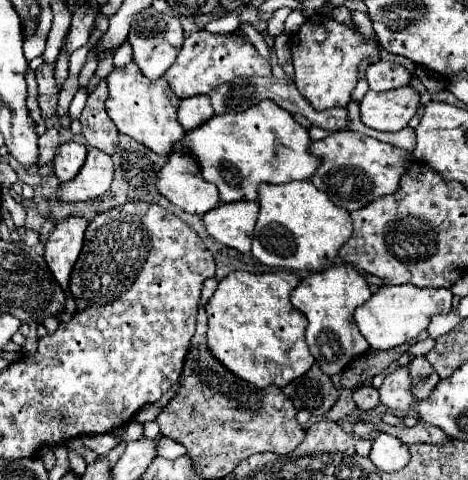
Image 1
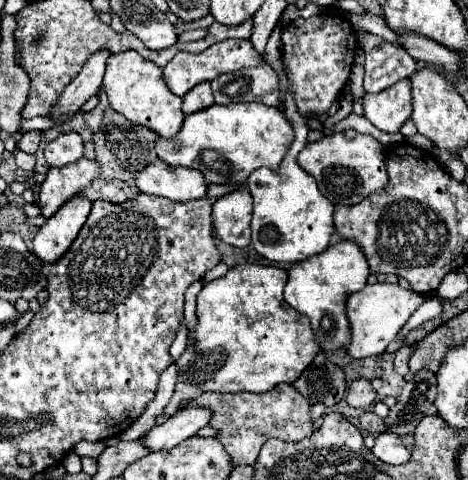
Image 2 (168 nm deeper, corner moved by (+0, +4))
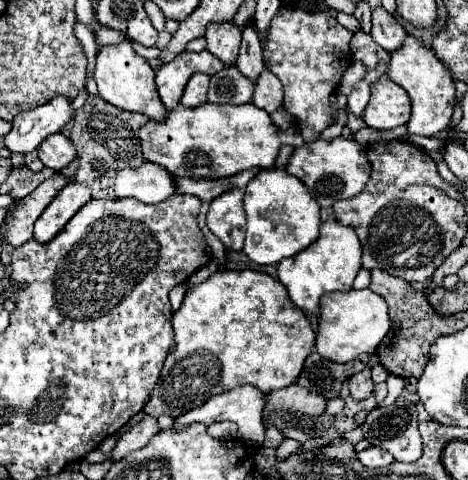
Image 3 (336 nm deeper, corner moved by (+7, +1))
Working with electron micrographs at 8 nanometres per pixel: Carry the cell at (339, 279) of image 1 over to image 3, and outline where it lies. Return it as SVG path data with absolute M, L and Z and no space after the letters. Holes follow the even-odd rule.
M328 220L322 222L320 238L316 240L316 244L310 244L306 250L298 252L292 258L284 258L278 264L278 280L288 290L288 298L296 308L304 310L306 316L318 318L322 294L352 288L352 282L362 266L360 256L362 256L362 246L356 232L348 226L342 226L336 220Z

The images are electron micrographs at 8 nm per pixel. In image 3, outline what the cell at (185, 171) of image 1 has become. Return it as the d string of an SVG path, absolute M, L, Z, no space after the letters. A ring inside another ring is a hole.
M144 162L138 168L126 168L116 176L116 198L136 198L144 204L158 204L176 194L176 180L160 164Z

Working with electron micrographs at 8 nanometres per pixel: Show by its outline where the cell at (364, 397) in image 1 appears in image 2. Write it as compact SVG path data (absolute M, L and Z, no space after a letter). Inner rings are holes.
M363 377L355 379L349 385L349 389L347 389L347 403L351 407L363 407L363 409L367 409L375 401L375 397L377 397L377 393L371 387L371 381L363 379Z

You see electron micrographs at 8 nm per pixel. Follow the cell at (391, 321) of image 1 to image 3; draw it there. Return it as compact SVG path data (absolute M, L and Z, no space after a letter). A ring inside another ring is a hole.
M370 288L324 294L320 306L322 314L318 320L316 352L332 362L352 362L360 354L374 354L392 326L384 298Z

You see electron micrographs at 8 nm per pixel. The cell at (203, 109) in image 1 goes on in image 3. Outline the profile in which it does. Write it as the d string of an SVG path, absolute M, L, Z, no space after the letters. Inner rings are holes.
M194 74L190 78L190 82L186 84L186 90L182 94L182 100L180 104L186 106L186 108L196 108L200 104L206 102L206 92L208 92L208 82L210 82L210 76L208 74Z

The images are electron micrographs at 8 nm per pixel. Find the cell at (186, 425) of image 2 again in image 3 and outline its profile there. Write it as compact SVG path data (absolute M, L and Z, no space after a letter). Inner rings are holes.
M242 386L242 388L234 388L230 392L224 392L220 396L212 396L204 406L194 408L190 412L186 412L184 416L178 416L172 424L172 430L180 430L186 428L194 422L200 422L204 426L210 426L214 422L236 422L238 424L238 440L244 440L252 446L260 446L264 442L264 422L262 422L262 408L264 408L264 392L260 392L254 386Z

